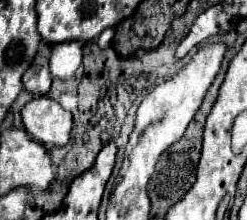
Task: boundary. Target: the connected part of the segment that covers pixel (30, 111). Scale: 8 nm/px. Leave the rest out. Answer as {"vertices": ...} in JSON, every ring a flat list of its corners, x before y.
{"vertices":[[37,97,21,109,25,131,45,147,63,147,71,135,71,115,55,101]]}

